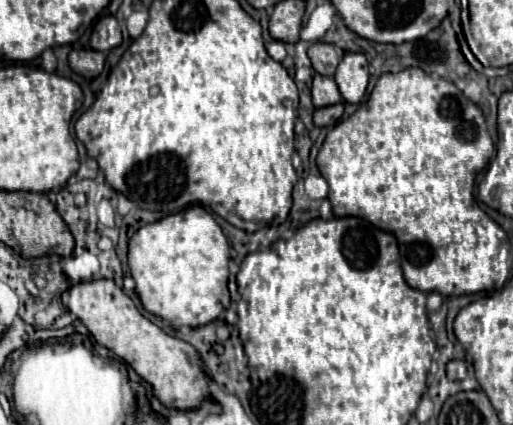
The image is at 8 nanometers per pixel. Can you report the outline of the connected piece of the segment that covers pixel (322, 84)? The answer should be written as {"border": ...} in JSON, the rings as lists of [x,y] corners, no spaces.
{"border":[[[314,74],[314,84],[312,84],[312,102],[316,108],[322,108],[322,106],[332,106],[332,104],[338,104],[342,102],[342,96],[340,96],[340,90],[336,86],[336,82],[328,76],[320,76],[320,74]]]}

